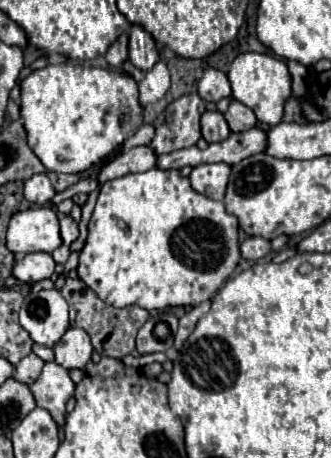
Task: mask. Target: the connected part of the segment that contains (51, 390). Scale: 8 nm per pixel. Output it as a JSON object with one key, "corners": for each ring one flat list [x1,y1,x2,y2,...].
{"corners":[[46,363,42,375,30,385,36,405,46,409,58,427,64,427,66,401,74,395,74,383,64,367,58,363]]}

